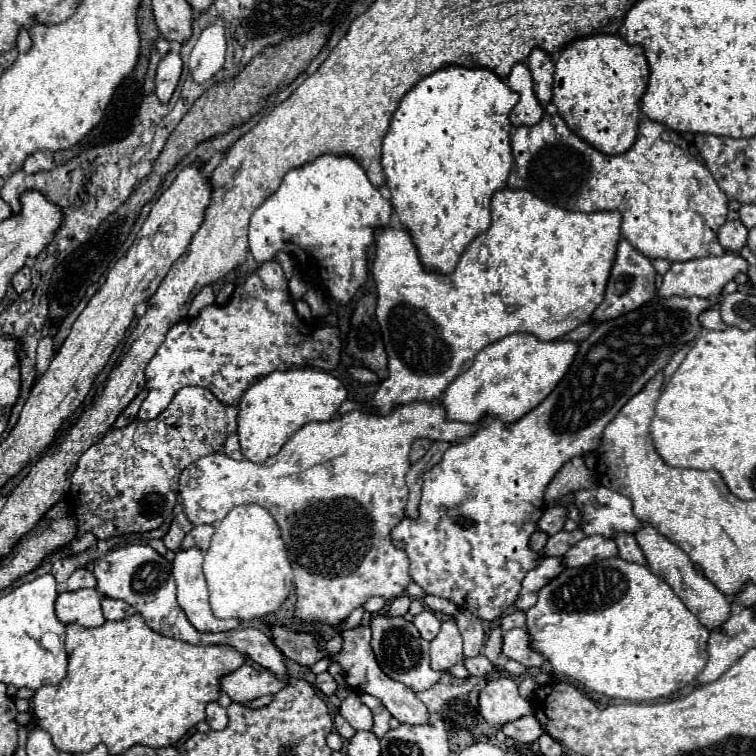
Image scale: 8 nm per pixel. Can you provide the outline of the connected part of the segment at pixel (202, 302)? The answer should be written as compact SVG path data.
M205 285L205 287L197 293L197 297L193 299L193 303L191 303L191 307L189 307L189 317L195 317L195 313L199 313L199 309L211 305L213 301L215 301L215 293L213 293L213 289L211 289L209 285Z

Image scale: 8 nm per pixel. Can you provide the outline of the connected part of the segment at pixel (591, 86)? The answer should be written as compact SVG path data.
M621 35L573 41L559 53L553 79L553 105L575 135L607 155L631 149L641 119L641 95L649 81L649 65L641 45L629 45Z

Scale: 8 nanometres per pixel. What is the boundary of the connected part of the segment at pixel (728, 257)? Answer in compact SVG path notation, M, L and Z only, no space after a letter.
M725 251L721 257L699 257L683 263L673 263L671 269L663 275L663 285L659 289L661 297L717 297L723 289L723 285L731 279L735 279L737 273L747 273L749 263L735 251Z

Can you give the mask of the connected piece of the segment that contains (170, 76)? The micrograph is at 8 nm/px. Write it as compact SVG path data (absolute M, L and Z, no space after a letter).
M167 53L157 67L157 81L155 81L155 93L159 97L161 103L167 103L179 83L181 77L181 69L183 69L183 61L177 53Z

